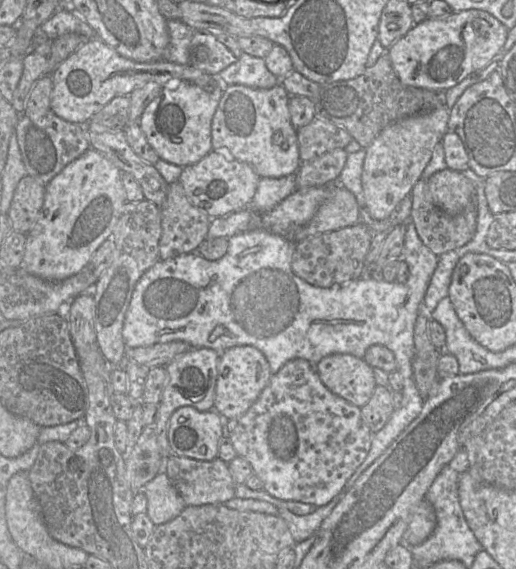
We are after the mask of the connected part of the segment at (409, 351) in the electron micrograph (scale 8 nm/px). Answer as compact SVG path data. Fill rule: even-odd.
M254 230L234 235L228 239L228 243L227 253L216 261L209 261L197 252L192 252L169 260L159 260L150 267L133 290L122 329L124 343L129 349L183 341L192 348L209 348L219 353L232 347L249 345L264 354L272 374L295 358L317 364L322 358L332 354L350 354L363 358L372 345L387 347L394 355L396 371L402 379L402 404L393 411L384 427L373 434L370 450L340 493L341 500L359 476L422 411L424 399L415 384L412 362L416 355L414 326L429 283L420 280L411 287L412 280L409 281L409 277L405 283L398 283L363 276L328 288L317 287L293 273L291 261L297 243L293 240L265 230Z

